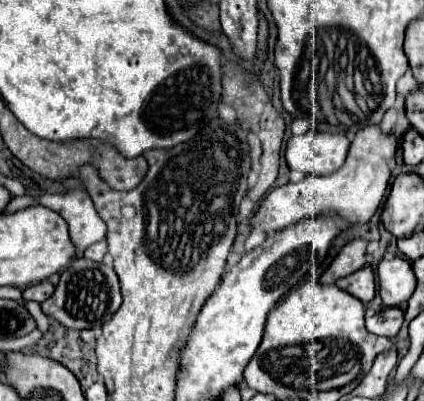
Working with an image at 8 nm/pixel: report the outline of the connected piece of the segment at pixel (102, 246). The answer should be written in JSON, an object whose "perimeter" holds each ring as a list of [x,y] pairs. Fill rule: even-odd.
{"perimeter":[[[97,242],[97,244],[89,246],[89,248],[83,252],[83,258],[89,258],[89,260],[93,260],[93,262],[101,262],[105,254],[107,254],[107,244],[105,244],[105,242]]]}

